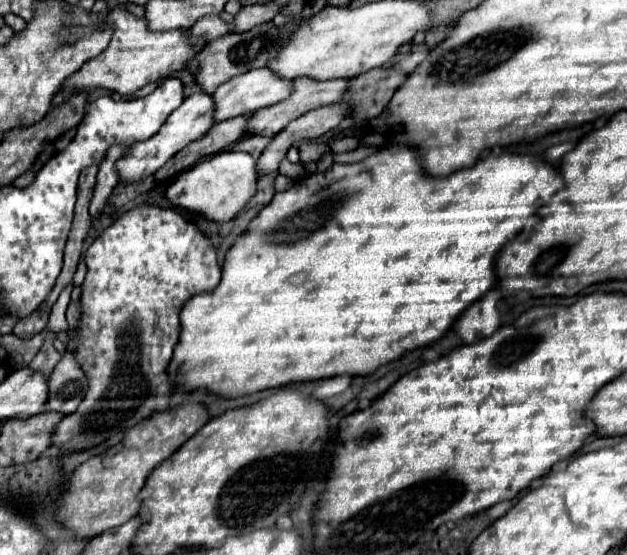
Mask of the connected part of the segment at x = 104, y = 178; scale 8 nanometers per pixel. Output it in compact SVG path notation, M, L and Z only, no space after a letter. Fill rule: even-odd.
M114 145L110 147L106 159L102 161L100 169L98 169L98 181L96 181L96 189L94 189L94 197L90 201L90 217L96 219L102 215L104 211L104 205L112 193L112 189L116 187L118 183L118 175L114 171L114 163L122 157L122 153L126 151L126 147L120 147L120 145Z

